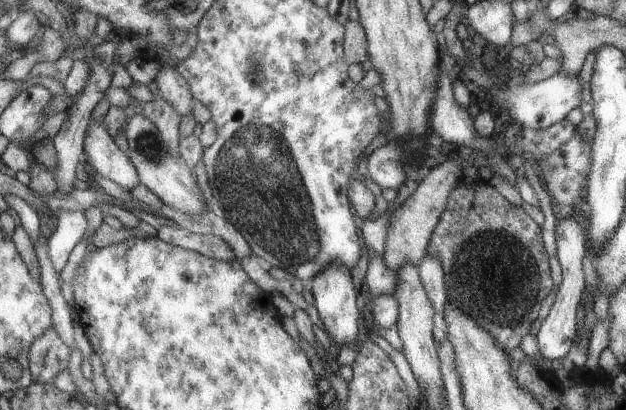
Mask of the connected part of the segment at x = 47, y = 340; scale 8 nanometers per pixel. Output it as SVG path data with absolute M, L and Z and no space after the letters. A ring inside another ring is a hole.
M53 327L44 330L32 340L28 350L30 375L35 383L49 383L59 372L65 370L70 358L70 348Z

